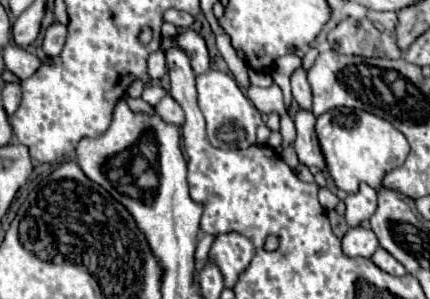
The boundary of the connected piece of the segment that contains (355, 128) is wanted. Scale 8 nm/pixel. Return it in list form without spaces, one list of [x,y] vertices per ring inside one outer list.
[[[334,108],[316,120],[316,134],[328,164],[328,172],[334,178],[336,186],[346,194],[358,192],[358,184],[366,182],[374,190],[382,188],[382,178],[404,164],[410,146],[402,132],[398,132],[390,122],[352,108]]]

